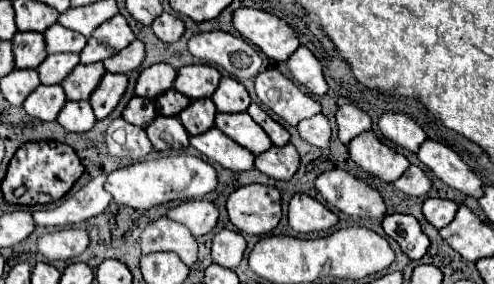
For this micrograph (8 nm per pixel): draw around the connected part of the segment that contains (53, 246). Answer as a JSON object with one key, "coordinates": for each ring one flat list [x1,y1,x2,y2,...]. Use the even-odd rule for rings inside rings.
{"coordinates":[[62,229,46,233,38,239,38,249,48,261,68,261,88,247,90,239,84,229]]}

